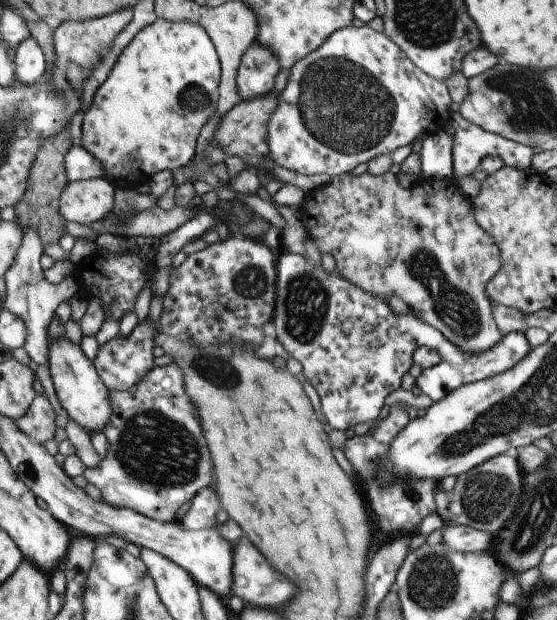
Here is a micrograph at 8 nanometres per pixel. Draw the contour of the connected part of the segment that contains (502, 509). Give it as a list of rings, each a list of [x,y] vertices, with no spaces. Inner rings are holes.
[[[512,453],[492,457],[482,464],[470,469],[466,474],[458,476],[454,487],[446,493],[448,507],[444,515],[445,522],[484,531],[488,534],[502,529],[502,523],[508,515],[512,515],[519,503],[521,493],[520,467]]]

